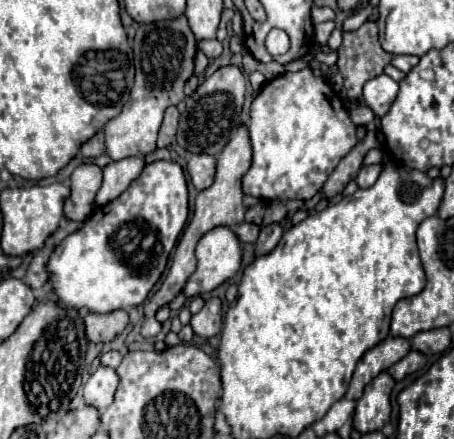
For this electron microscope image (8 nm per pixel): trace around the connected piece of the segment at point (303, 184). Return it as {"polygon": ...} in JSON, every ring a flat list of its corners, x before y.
{"polygon":[[312,70,286,72,262,86,252,102,250,112,250,142,252,142,252,166,242,178,242,190,248,196,260,198,262,202,278,200,310,200,320,192,326,178,336,170,340,160,356,146,356,126,352,124,348,110,336,96,332,86,314,76]]}

